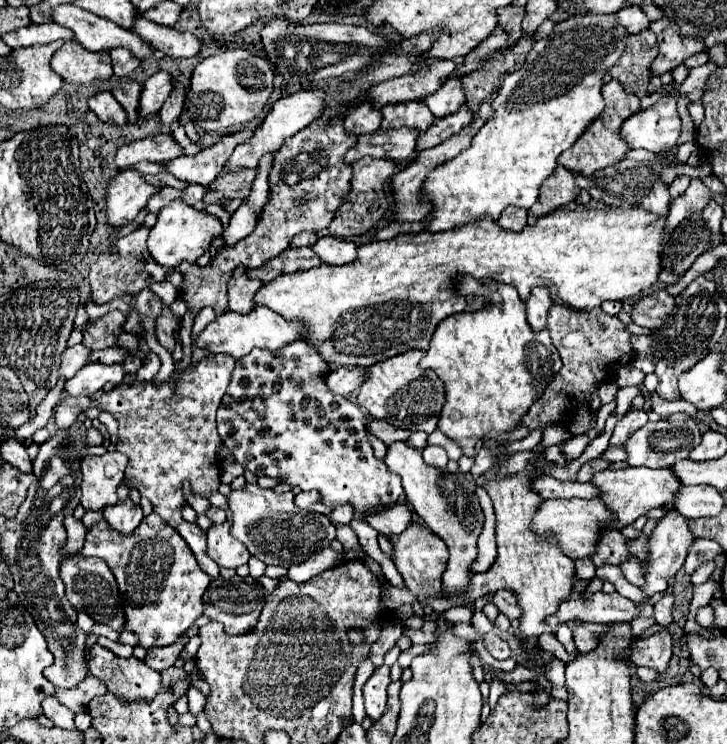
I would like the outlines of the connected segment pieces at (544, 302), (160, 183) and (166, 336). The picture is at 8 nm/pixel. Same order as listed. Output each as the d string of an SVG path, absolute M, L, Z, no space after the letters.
M535 287L527 301L527 321L533 331L541 331L547 327L547 317L551 309L551 291L549 287Z
M159 173L159 175L143 175L143 179L147 181L147 183L151 183L153 187L157 187L157 189L161 189L161 187L175 187L175 189L185 189L187 187L187 183L183 183L181 179L177 179L175 175L171 175L171 173Z
M163 305L159 317L155 319L155 337L167 351L173 351L173 347L175 347L173 333L179 327L181 327L181 319L177 315L173 315L169 305Z

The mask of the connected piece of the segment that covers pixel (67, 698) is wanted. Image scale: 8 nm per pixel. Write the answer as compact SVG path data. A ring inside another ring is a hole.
M87 673L87 677L85 677L77 687L73 687L73 689L57 689L55 697L57 697L63 705L67 705L71 711L79 713L79 711L83 711L83 709L87 707L87 703L89 703L95 695L103 695L105 691L107 691L105 685L103 685L97 677L93 677L91 673Z

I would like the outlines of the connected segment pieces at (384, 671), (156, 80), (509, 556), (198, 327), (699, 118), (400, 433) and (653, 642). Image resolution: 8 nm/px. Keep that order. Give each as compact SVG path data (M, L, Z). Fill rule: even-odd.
M381 665L373 671L373 675L369 677L369 681L363 687L363 697L365 697L365 709L367 709L367 717L371 717L371 721L377 721L383 711L385 711L385 701L387 701L387 685L391 683L389 679L389 667Z
M159 71L159 73L151 75L145 81L145 87L143 87L143 93L139 99L139 109L141 109L139 115L147 119L151 113L157 113L161 109L163 101L171 95L173 85L175 85L175 77L169 71Z
M487 441L485 443L485 449L491 451L491 455L495 457L493 465L489 471L485 471L485 483L483 483L483 489L489 493L491 501L493 501L493 509L495 509L495 537L497 537L497 559L495 563L491 565L489 571L485 573L477 573L471 577L471 583L469 583L469 593L463 593L461 595L455 595L455 597L435 597L431 599L431 607L433 611L441 613L445 609L451 609L451 607L457 607L461 605L463 601L475 601L479 599L481 595L489 593L489 591L497 591L497 589L509 589L513 591L517 597L519 597L519 605L523 609L523 615L521 615L521 643L523 647L527 649L529 657L533 657L533 653L537 651L537 637L541 633L551 633L551 629L547 629L543 625L545 617L555 613L559 603L563 599L567 599L567 595L571 593L573 585L571 585L571 577L575 575L575 567L573 567L573 559L567 557L557 539L553 535L537 535L531 531L531 525L533 525L533 517L537 513L537 509L541 507L543 503L543 497L533 489L533 481L541 475L547 475L547 471L553 467L551 461L543 459L543 445L537 447L537 453L535 457L527 463L527 467L519 473L513 473L513 475L505 475L505 477L499 477L499 469L507 463L507 459L511 457L511 453L501 453L503 449L503 443L499 441Z
M201 309L199 313L197 313L197 317L195 317L195 325L193 325L193 333L191 333L191 337L195 339L195 335L199 333L199 331L203 331L211 321L215 321L217 319L217 313L213 311L213 309Z
M701 100L691 102L688 111L695 126L698 127L704 119L704 109Z
M373 419L371 423L367 423L369 431L373 435L377 435L385 445L391 445L395 441L407 441L409 435L411 435L411 429L401 429L401 427L393 427L389 425L387 421L379 421L379 419Z
M663 629L655 635L635 639L631 649L625 653L625 657L635 665L665 671L671 659L671 645L673 645L673 637L667 629Z

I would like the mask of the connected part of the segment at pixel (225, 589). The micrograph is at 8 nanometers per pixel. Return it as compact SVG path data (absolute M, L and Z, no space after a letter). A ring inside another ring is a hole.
M217 577L211 581L211 585L207 587L205 595L203 595L203 615L207 615L211 621L219 621L225 625L225 631L229 635L243 635L247 631L251 631L251 627L255 627L259 613L265 605L265 595L267 591L263 589L263 585L253 579L253 577L233 577L233 579L223 579Z

